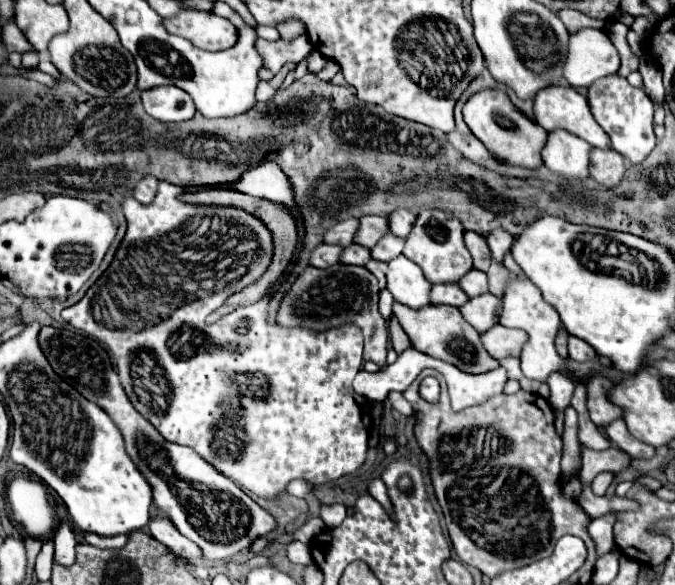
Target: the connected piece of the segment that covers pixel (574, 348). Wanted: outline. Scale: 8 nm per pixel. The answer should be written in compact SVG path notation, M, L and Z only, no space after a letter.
M572 337L568 341L568 351L570 351L570 359L574 361L594 361L596 359L596 351L582 339Z

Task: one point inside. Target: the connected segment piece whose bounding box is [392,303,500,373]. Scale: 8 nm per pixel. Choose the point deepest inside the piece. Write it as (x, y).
(440, 331)

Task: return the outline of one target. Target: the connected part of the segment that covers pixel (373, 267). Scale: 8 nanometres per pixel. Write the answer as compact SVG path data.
M370 261L370 265L366 265L366 269L370 269L370 273L376 275L382 289L386 287L386 275L384 275L386 267L388 267L388 263L382 263L382 261Z

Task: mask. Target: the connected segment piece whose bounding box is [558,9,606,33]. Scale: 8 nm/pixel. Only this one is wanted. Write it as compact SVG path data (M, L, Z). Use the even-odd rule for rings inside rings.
M564 9L564 11L558 11L558 17L562 19L562 23L566 25L568 31L578 31L582 27L598 27L598 29L604 29L604 21L598 21L598 19L590 19L586 17L584 13L578 13L574 9Z

